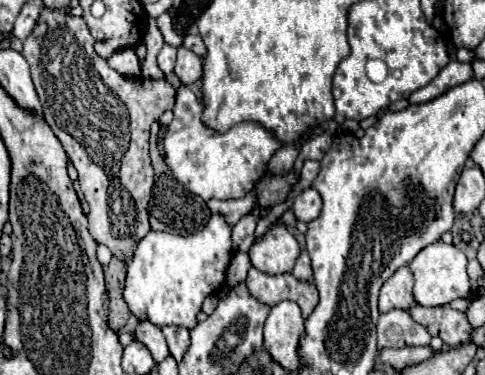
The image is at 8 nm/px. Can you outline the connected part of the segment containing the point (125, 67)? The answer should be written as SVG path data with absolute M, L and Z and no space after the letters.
M122 49L120 53L108 59L108 65L124 77L140 77L140 61L134 49Z

